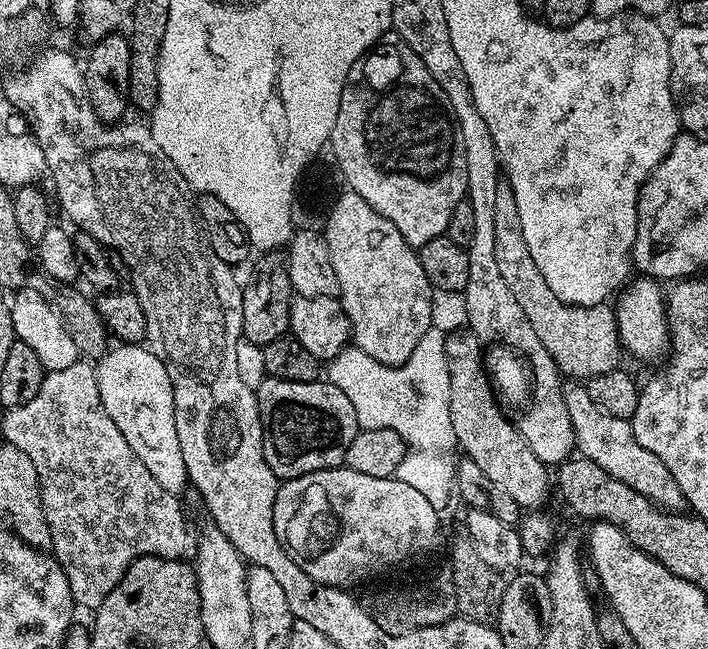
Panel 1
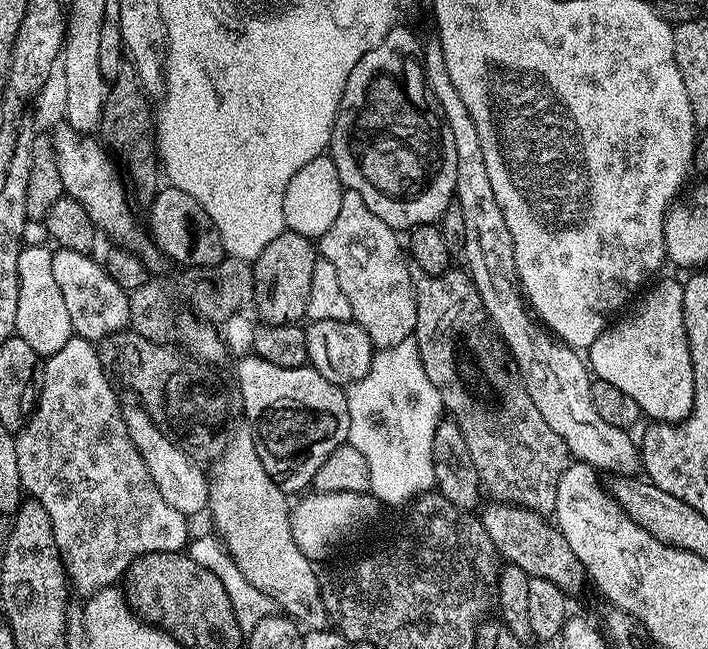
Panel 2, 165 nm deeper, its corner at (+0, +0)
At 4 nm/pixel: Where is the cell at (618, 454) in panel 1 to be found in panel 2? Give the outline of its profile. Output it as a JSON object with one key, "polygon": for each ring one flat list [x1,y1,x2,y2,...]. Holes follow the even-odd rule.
{"polygon":[[432,38,429,44,427,41,422,51,424,77,442,114,448,119,450,134,454,134,454,150,458,150,454,203,462,206,462,214,466,214,466,246,462,260,468,263,466,271,482,298,485,317,508,349,522,387,530,394,534,406,538,406,538,414,542,414,542,418,546,418,546,426,550,426,550,430,566,442,569,453,579,463,597,470,606,468,611,474,639,473,642,465,637,441,632,441,625,429,610,426,610,422,604,421,598,410,594,410,594,402,590,398,593,377,585,357,534,319,516,273,514,238,510,238,506,218,502,218,498,198,494,198,490,177,486,174,482,141,474,127,474,118,470,118,470,110,466,110,458,90,454,90,454,82,450,82,439,39]]}

